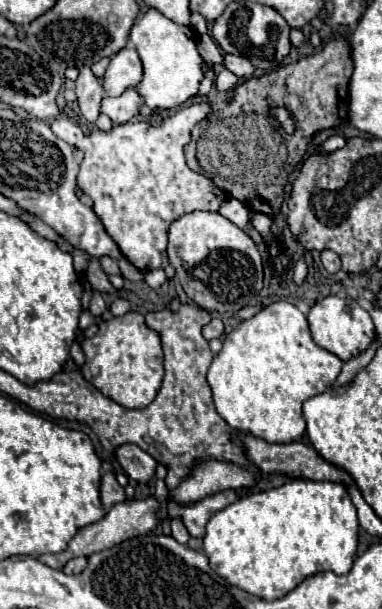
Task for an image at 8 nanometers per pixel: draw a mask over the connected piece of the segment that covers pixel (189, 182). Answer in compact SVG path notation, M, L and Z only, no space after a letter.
M190 102L180 106L174 114L168 114L158 126L150 126L146 122L126 122L114 126L110 132L88 132L84 134L82 126L70 120L68 116L60 114L56 120L52 120L50 128L52 132L68 142L70 146L76 146L84 152L84 162L80 166L78 174L78 190L88 194L94 200L94 212L104 224L106 232L110 238L120 246L122 254L142 272L160 268L162 264L162 254L166 252L168 244L168 228L170 222L182 218L184 214L196 212L196 210L208 210L216 212L220 204L228 198L220 188L212 184L206 176L192 172L186 162L184 162L184 144L190 142L190 132L192 128L206 116L210 114L210 104L206 102Z

